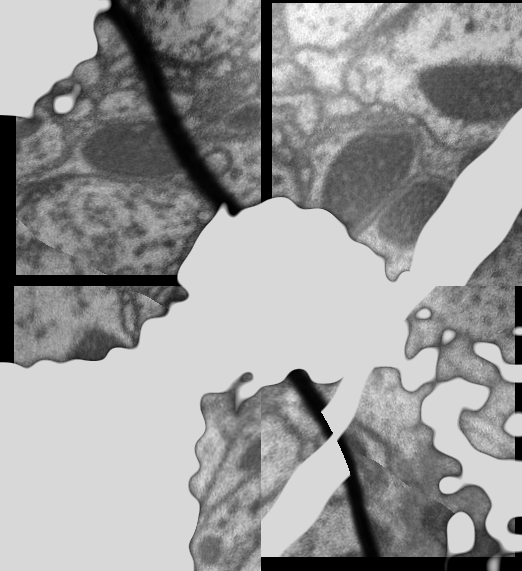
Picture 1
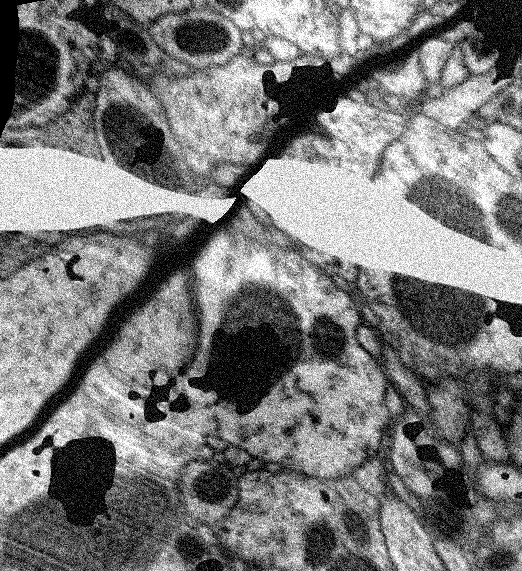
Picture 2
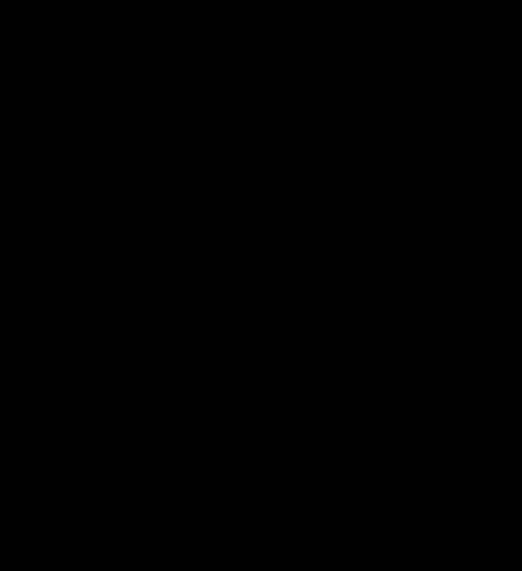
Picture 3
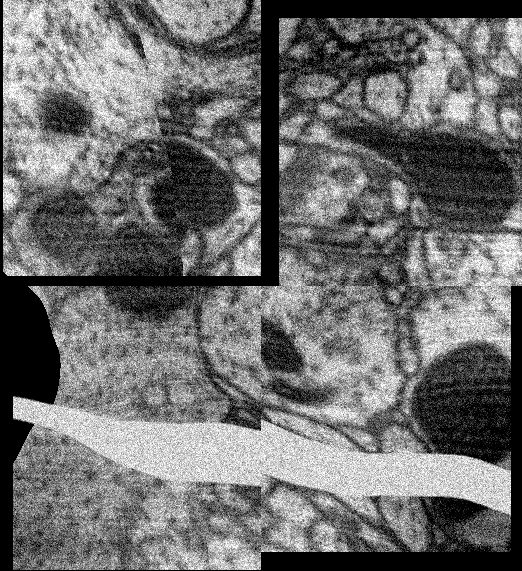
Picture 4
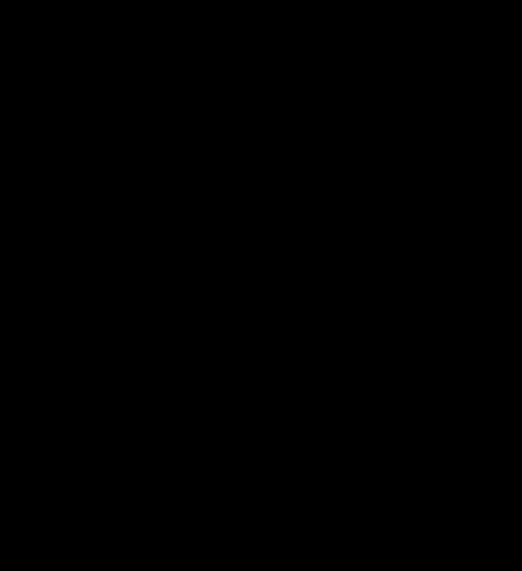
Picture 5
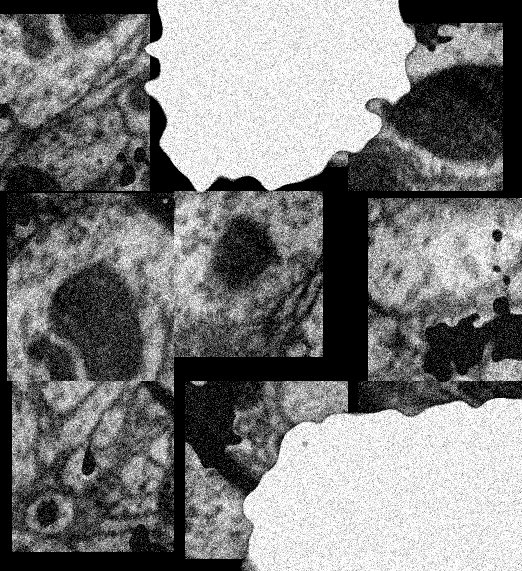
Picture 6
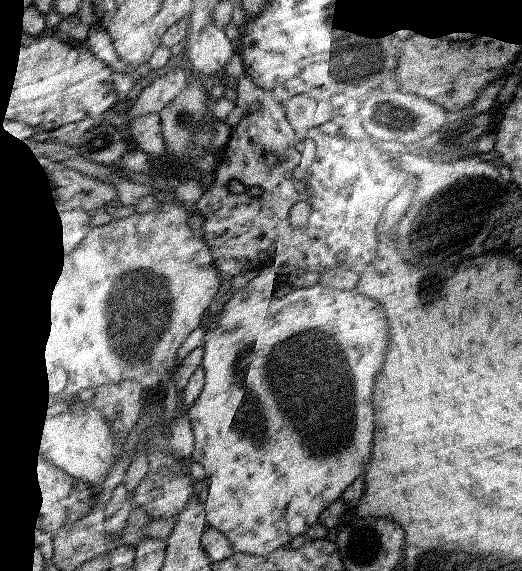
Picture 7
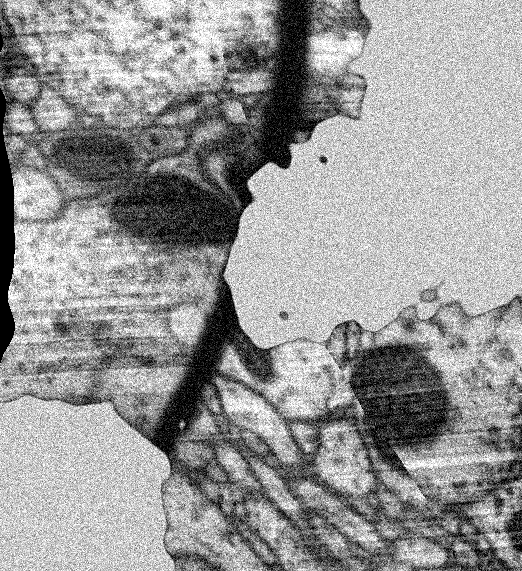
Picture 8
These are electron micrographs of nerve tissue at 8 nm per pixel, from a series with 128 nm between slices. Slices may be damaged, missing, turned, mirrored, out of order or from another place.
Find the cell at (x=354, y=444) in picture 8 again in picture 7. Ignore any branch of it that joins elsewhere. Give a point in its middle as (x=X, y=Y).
(x=190, y=551)

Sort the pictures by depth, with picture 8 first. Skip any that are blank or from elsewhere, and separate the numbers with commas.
8, 4, 1, 6, 7, 2

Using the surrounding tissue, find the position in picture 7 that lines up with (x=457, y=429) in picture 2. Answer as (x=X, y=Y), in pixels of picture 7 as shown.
(x=132, y=447)

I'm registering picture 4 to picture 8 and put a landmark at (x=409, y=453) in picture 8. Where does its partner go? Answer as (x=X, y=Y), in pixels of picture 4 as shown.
(x=465, y=522)

